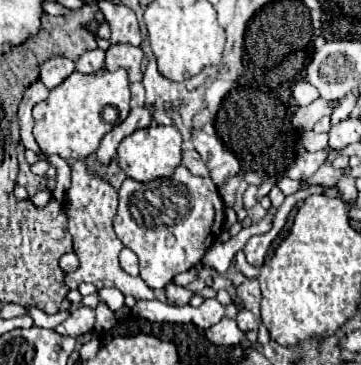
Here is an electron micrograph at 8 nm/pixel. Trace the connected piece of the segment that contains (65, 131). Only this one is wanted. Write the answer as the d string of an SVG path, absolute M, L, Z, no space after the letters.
M99 70L95 74L73 72L57 88L51 90L47 100L33 108L33 136L45 154L57 154L65 160L87 158L99 148L101 138L113 130L115 124L127 118L129 100L131 92L125 70Z

